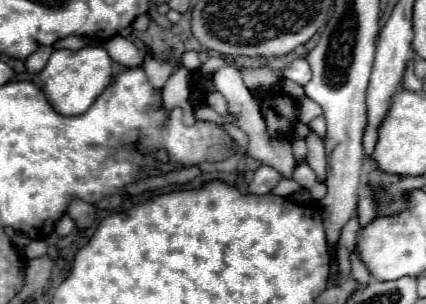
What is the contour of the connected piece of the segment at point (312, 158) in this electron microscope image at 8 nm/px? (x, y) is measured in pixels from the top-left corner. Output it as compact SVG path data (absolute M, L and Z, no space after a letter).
M311 132L305 140L307 140L307 146L309 146L307 164L313 168L313 172L321 180L325 180L325 148L323 148L323 142L317 138L315 132Z

